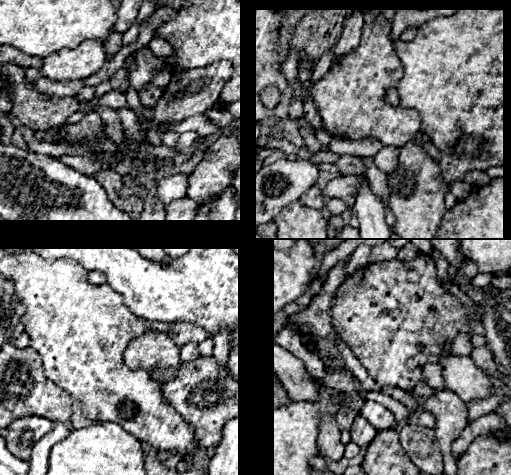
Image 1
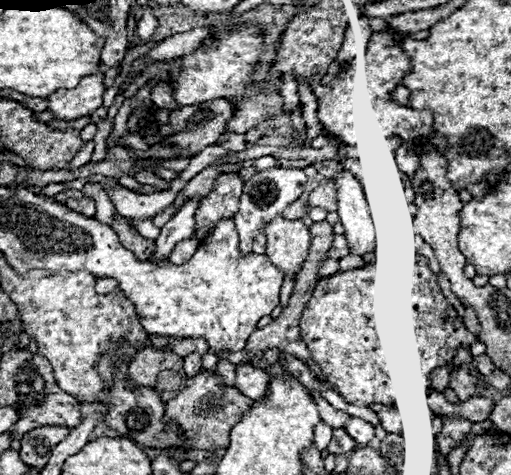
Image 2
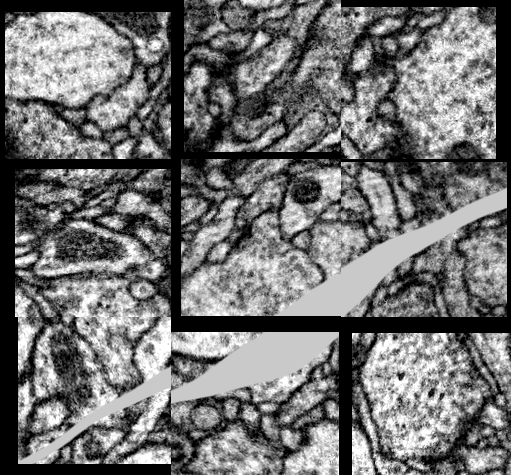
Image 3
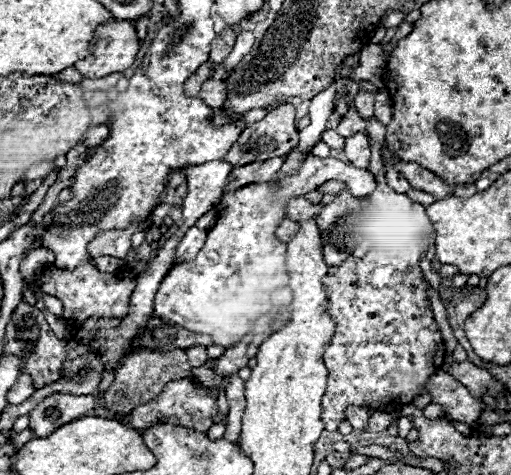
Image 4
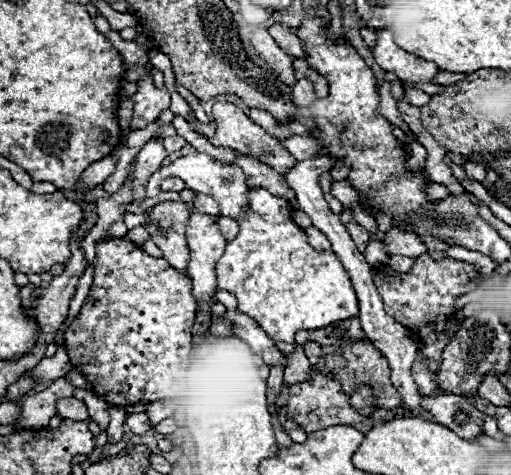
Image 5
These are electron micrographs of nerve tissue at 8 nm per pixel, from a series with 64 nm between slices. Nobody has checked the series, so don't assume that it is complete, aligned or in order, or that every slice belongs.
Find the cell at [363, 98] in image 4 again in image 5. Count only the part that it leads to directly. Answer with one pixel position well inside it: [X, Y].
[147, 104]

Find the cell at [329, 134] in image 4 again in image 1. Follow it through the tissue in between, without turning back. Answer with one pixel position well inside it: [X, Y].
[348, 165]

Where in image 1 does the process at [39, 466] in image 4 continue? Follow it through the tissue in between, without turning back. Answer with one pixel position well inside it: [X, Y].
[96, 463]

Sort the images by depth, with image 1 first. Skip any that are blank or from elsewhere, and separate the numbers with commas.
1, 2, 3, 5, 4

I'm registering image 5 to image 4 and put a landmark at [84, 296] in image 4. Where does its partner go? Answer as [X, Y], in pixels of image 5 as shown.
[426, 296]

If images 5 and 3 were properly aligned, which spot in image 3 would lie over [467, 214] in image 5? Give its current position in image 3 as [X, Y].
[71, 243]

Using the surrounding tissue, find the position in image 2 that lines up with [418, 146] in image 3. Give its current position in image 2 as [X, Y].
[427, 130]

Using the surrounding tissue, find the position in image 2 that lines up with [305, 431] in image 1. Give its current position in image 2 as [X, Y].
[281, 445]

